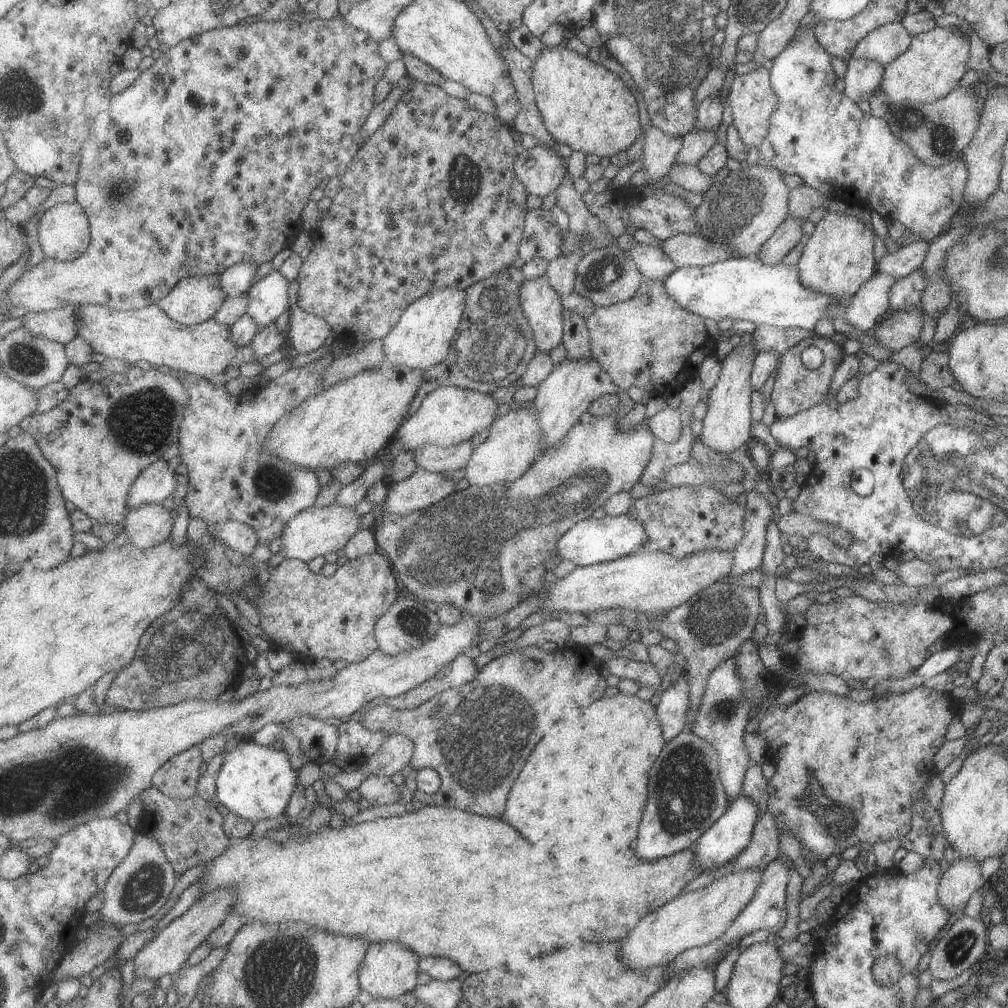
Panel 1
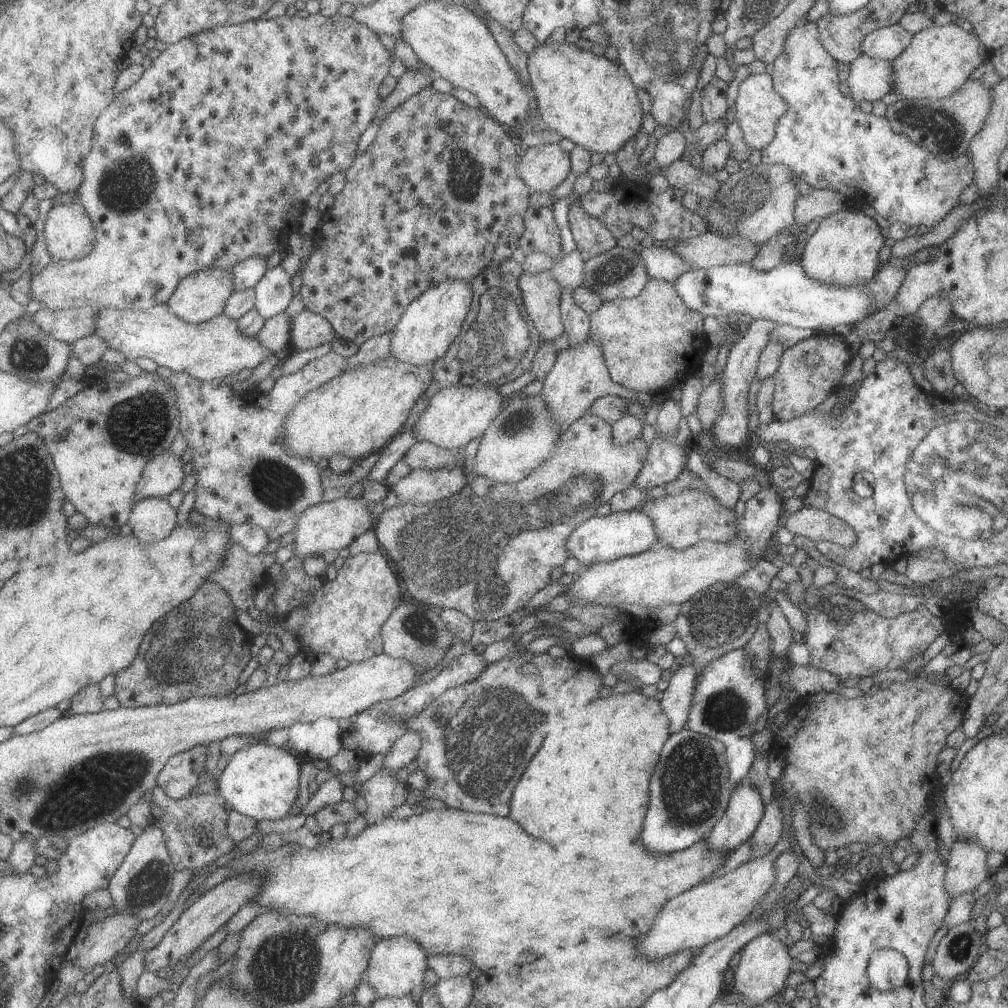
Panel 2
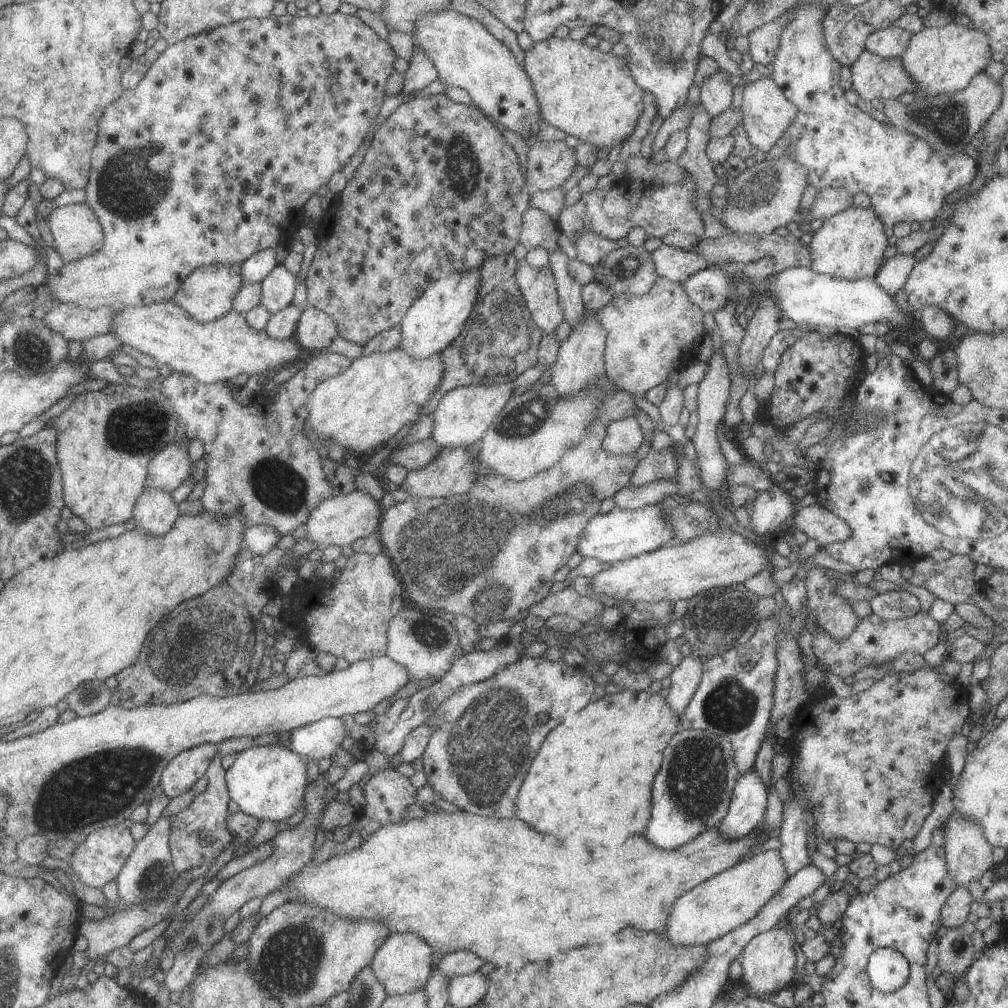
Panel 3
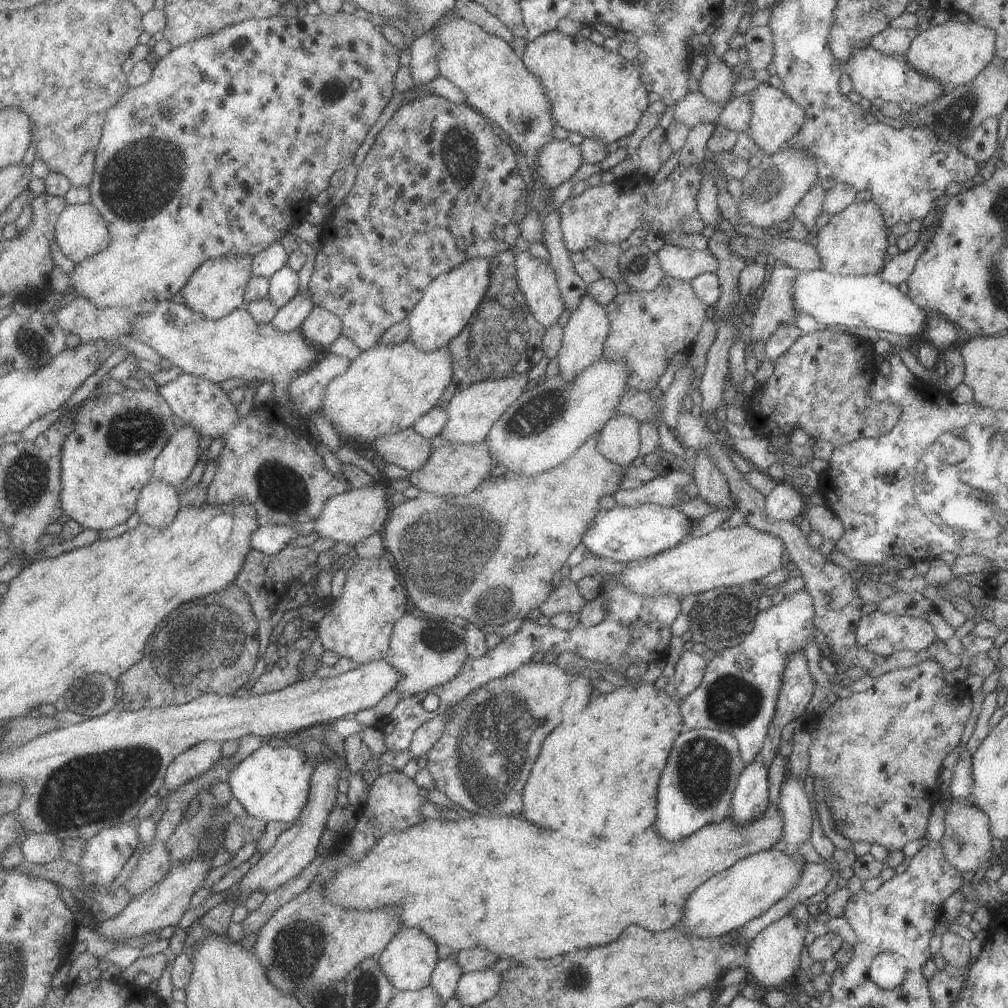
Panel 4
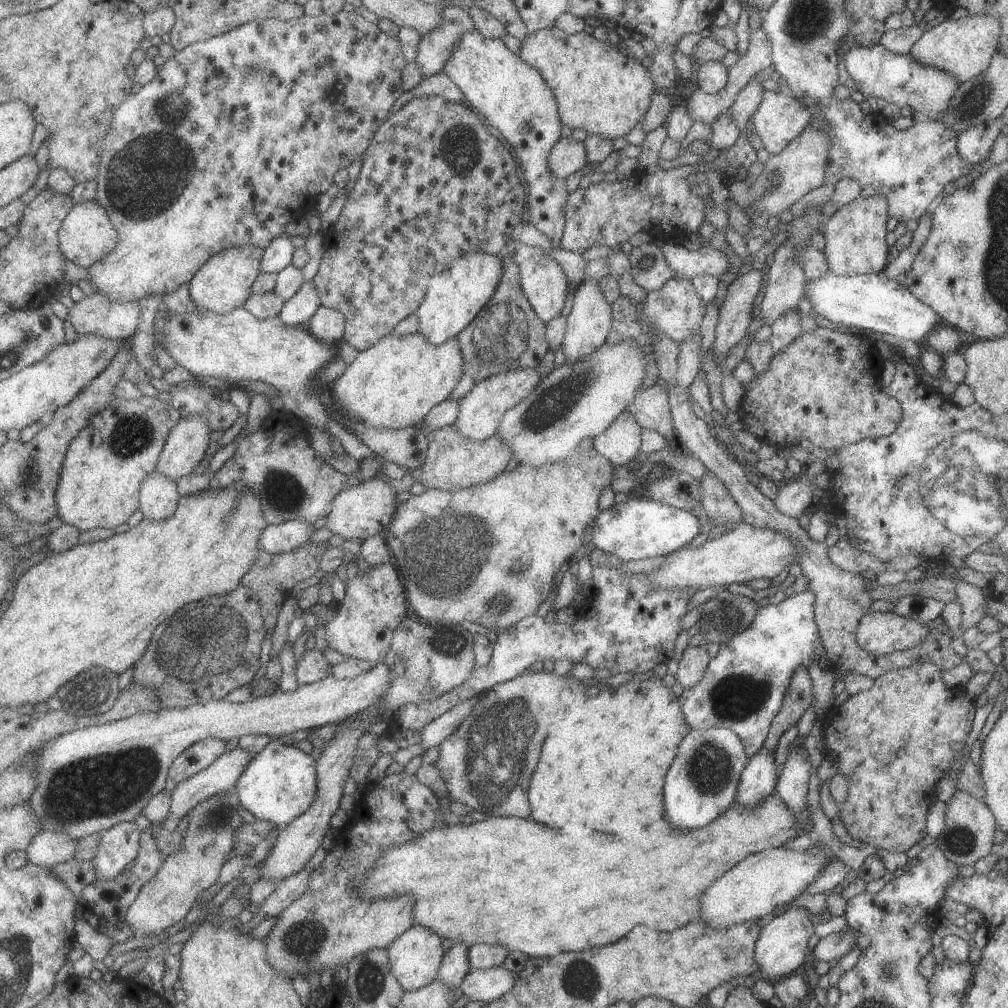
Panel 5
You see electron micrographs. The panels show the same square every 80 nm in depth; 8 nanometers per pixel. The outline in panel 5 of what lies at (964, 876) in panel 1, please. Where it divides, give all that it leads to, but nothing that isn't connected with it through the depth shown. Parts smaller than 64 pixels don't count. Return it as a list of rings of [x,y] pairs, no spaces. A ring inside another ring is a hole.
[[[958,789],[945,804],[947,805],[945,826],[937,839],[937,844],[943,849],[946,858],[956,866],[974,866],[976,862],[991,853],[997,830],[994,814],[982,799],[976,799],[968,792]]]

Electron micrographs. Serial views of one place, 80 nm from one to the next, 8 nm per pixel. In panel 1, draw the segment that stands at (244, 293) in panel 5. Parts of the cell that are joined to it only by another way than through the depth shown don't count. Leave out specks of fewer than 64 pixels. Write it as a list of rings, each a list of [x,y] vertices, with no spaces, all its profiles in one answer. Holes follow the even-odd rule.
[[[220,275],[194,276],[179,284],[157,305],[172,320],[183,326],[193,326],[212,319],[224,305]]]

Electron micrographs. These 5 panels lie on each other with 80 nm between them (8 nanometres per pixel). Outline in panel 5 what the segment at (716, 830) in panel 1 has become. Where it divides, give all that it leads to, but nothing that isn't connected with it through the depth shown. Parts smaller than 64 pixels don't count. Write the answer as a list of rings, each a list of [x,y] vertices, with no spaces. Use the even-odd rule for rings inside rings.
[[[763,747],[758,754],[749,758],[742,770],[735,803],[744,808],[762,804],[768,796],[775,794],[777,779],[776,758],[773,752]]]

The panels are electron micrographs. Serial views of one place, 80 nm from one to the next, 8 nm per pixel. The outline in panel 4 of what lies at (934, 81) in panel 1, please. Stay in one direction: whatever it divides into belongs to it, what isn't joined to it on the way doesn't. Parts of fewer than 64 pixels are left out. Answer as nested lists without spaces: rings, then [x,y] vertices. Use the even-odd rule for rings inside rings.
[[[947,21],[935,28],[921,31],[908,50],[908,64],[922,76],[938,80],[947,91],[972,82],[996,58],[996,32],[970,22]]]

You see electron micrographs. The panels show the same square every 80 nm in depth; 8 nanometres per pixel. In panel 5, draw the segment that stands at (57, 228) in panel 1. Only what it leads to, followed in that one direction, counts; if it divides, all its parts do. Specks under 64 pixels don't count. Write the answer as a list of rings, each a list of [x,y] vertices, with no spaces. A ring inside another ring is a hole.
[[[88,200],[88,202],[80,202],[72,206],[70,213],[64,218],[61,223],[59,235],[59,248],[64,254],[64,257],[85,269],[90,268],[92,264],[100,262],[106,254],[110,254],[116,244],[118,244],[118,234],[108,218],[108,214],[104,208],[95,200]]]

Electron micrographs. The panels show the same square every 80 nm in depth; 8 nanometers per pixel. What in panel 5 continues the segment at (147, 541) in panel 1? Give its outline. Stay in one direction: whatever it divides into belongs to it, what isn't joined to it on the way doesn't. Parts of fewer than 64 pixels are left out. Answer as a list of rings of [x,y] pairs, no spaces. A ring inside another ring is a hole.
[[[154,471],[140,484],[139,510],[146,520],[168,520],[176,512],[180,498],[175,482]]]

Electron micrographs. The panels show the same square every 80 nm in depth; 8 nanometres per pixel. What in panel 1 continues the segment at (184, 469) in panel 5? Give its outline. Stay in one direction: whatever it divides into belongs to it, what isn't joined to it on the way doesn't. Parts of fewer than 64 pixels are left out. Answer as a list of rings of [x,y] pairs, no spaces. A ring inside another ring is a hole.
[[[160,458],[158,462],[148,466],[128,492],[128,510],[138,508],[142,504],[161,504],[162,501],[172,496],[179,483],[176,479],[176,470]]]

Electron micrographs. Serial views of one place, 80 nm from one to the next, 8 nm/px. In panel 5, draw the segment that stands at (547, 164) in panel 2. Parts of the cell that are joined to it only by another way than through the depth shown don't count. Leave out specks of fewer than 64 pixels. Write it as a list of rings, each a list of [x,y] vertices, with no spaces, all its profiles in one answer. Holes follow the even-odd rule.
[[[572,137],[558,140],[548,154],[548,168],[560,180],[580,171],[587,163],[584,141]]]

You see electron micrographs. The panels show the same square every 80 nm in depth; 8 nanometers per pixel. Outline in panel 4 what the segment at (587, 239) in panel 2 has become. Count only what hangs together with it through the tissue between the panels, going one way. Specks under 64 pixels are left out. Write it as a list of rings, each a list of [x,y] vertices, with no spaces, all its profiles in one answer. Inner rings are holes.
[[[609,243],[596,244],[596,246],[586,248],[586,250],[581,252],[584,254],[586,261],[600,270],[602,277],[608,278],[616,284],[618,293],[631,292],[628,284],[622,280],[622,274],[620,274],[618,258],[620,258],[623,250],[619,245]]]

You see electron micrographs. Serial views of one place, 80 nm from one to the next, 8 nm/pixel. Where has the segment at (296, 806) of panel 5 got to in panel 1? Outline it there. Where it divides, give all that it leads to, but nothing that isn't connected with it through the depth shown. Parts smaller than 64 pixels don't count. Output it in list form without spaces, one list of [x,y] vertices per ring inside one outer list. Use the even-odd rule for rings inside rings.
[[[244,740],[242,745],[225,755],[226,759],[216,780],[217,800],[223,810],[249,819],[254,824],[284,815],[299,784],[298,774],[292,768],[285,750]]]

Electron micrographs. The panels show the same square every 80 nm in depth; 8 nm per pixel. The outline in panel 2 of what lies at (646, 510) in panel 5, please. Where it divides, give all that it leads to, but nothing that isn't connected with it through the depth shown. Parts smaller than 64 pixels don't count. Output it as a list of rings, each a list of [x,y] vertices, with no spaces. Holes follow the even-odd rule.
[[[635,509],[630,512],[612,511],[608,516],[594,516],[582,522],[580,526],[574,528],[574,532],[568,536],[564,546],[570,552],[570,556],[574,556],[581,566],[590,566],[641,554],[659,546],[657,541],[658,536],[652,520],[644,516],[644,512],[638,512]]]

